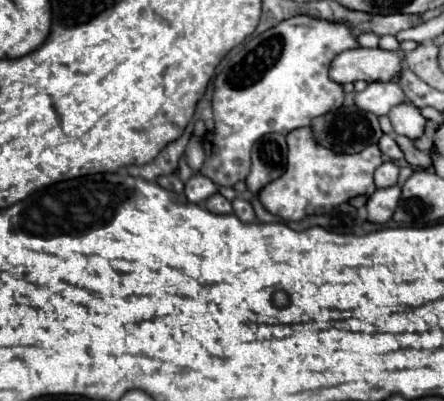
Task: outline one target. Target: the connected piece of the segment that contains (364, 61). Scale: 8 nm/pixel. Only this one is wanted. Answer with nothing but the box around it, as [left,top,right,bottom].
[330,49,400,83]

